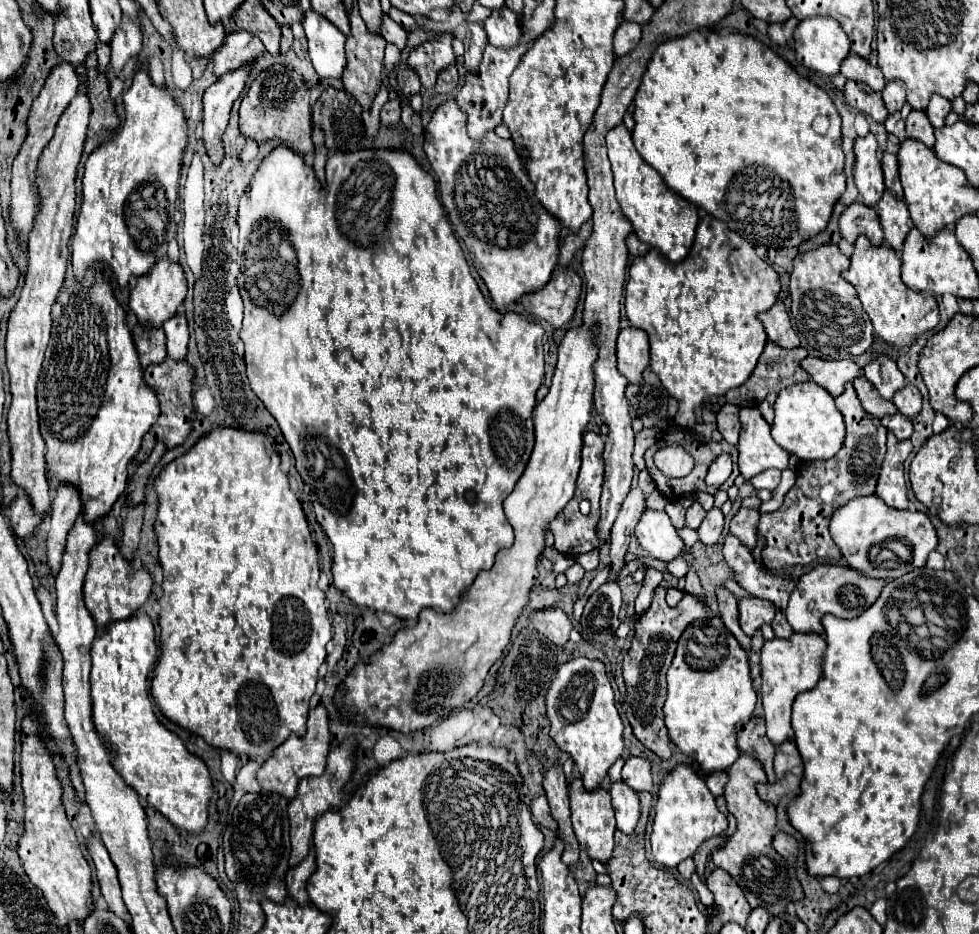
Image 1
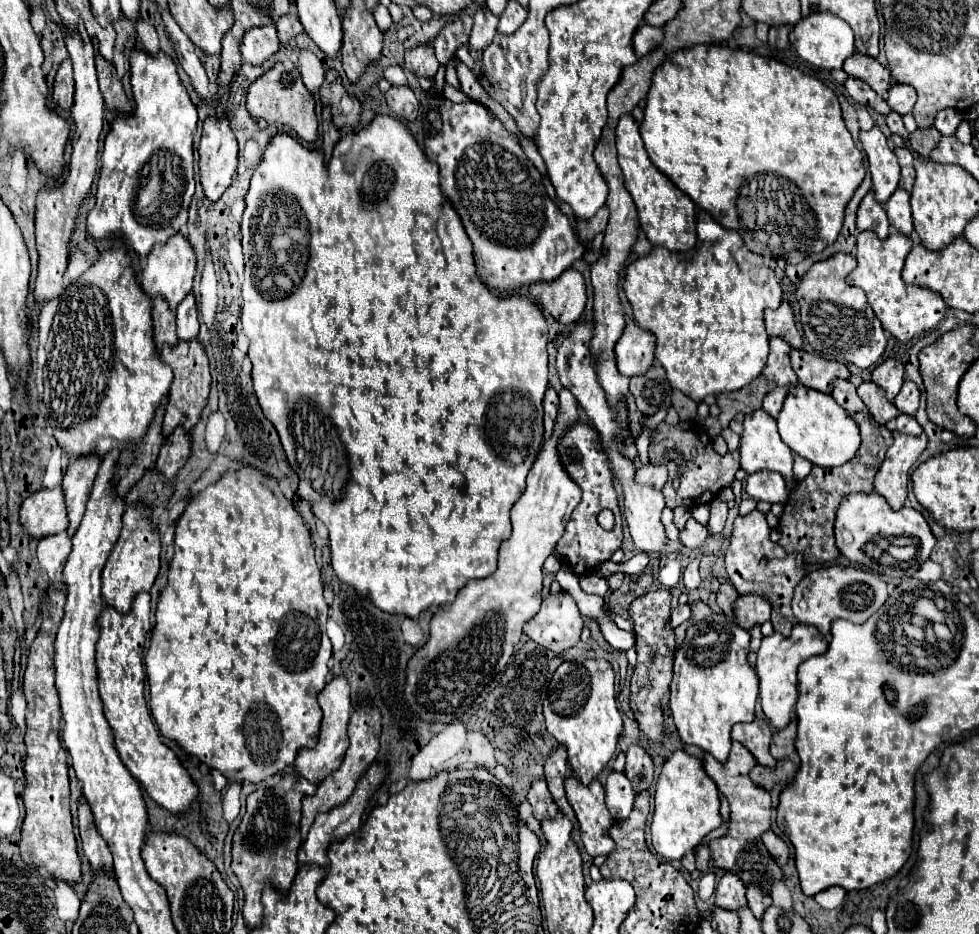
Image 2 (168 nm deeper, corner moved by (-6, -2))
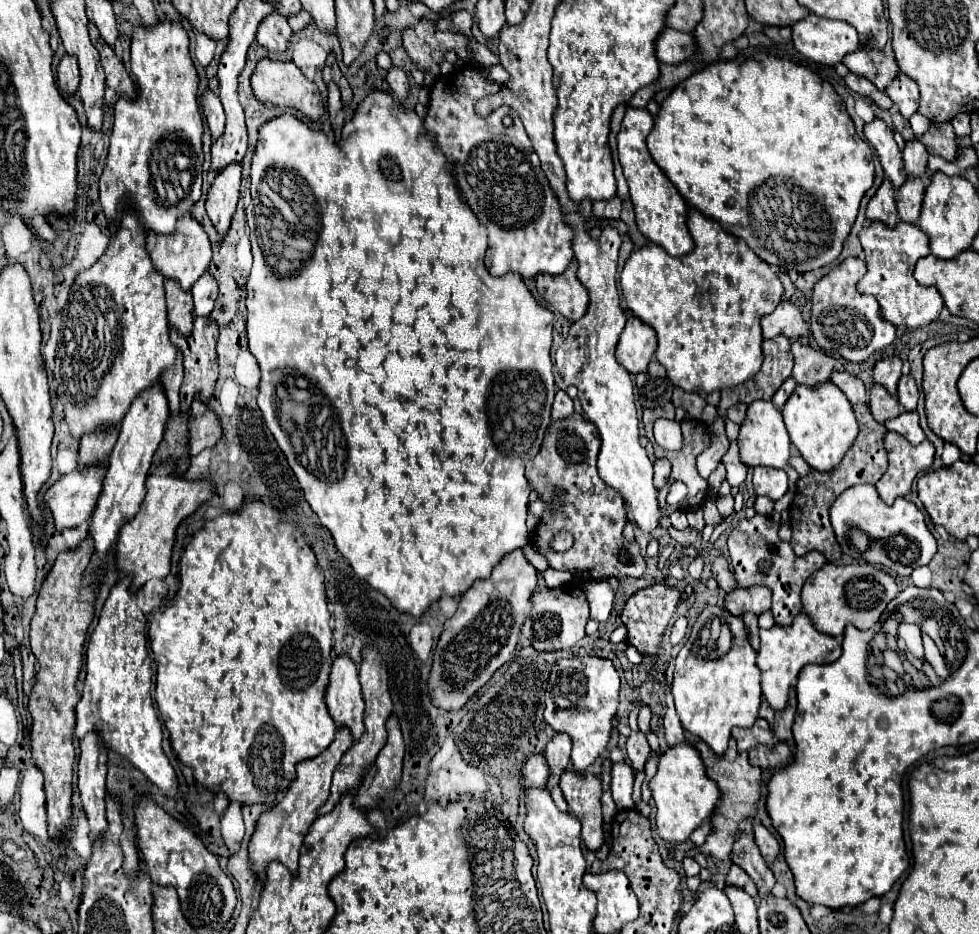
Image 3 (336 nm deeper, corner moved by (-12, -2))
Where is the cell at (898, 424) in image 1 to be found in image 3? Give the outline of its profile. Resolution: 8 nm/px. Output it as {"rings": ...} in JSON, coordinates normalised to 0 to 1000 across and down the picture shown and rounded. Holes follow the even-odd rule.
{"rings":[[[923,439],[919,445],[903,452],[903,456],[909,463],[921,465],[934,478],[938,478],[946,469],[944,463],[942,463],[942,458],[940,458],[940,454],[938,454],[938,441],[925,441]]]}

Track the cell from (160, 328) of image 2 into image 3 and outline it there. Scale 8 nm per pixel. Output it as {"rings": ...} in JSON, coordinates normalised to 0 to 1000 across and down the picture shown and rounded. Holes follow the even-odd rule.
{"rings":[[[170,300],[168,302],[168,310],[170,310],[170,325],[172,325],[174,349],[182,351],[182,355],[188,362],[194,360],[196,345],[198,345],[198,338],[196,338],[198,325],[196,325],[194,310],[186,310],[182,306],[182,302],[178,302],[178,300]]]}

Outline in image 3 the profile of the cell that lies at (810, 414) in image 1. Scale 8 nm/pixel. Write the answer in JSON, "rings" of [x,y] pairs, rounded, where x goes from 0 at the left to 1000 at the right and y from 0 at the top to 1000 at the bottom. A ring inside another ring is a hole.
{"rings":[[[840,409],[838,413],[813,413],[799,437],[799,445],[809,475],[817,482],[819,490],[838,505],[848,505],[856,499],[856,493],[860,493],[876,465],[872,439],[864,422],[850,409]]]}

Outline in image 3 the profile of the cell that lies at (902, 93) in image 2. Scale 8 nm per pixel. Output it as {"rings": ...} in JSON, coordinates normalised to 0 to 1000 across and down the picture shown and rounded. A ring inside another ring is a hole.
{"rings":[[[919,77],[909,88],[909,92],[905,92],[905,101],[917,113],[917,118],[921,120],[923,126],[930,126],[938,118],[938,105],[940,105],[938,90],[932,84],[927,84],[925,79]]]}

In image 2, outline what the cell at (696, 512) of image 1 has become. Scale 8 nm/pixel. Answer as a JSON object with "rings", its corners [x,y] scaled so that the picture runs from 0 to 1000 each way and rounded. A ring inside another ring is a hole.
{"rings":[[[705,555],[701,559],[701,565],[695,570],[695,580],[703,587],[715,587],[719,582],[719,578],[723,576],[723,567],[721,563],[717,563],[713,557]]]}

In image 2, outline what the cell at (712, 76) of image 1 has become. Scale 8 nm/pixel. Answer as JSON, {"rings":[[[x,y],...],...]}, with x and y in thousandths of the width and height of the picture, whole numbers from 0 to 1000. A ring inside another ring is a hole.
{"rings":[[[715,47],[715,49],[703,49],[703,54],[695,51],[686,56],[666,81],[666,92],[660,103],[658,131],[654,135],[654,143],[666,176],[670,176],[670,180],[676,186],[680,186],[695,203],[699,203],[699,208],[703,208],[711,216],[711,221],[725,227],[731,233],[731,238],[735,238],[737,242],[752,246],[768,270],[774,270],[778,274],[789,274],[789,276],[801,276],[805,283],[815,283],[823,274],[831,270],[840,270],[844,263],[848,263],[854,257],[860,244],[862,223],[885,186],[880,176],[883,167],[874,158],[868,141],[864,139],[856,105],[846,92],[799,66],[782,63],[762,54],[748,54],[744,49]]]}

